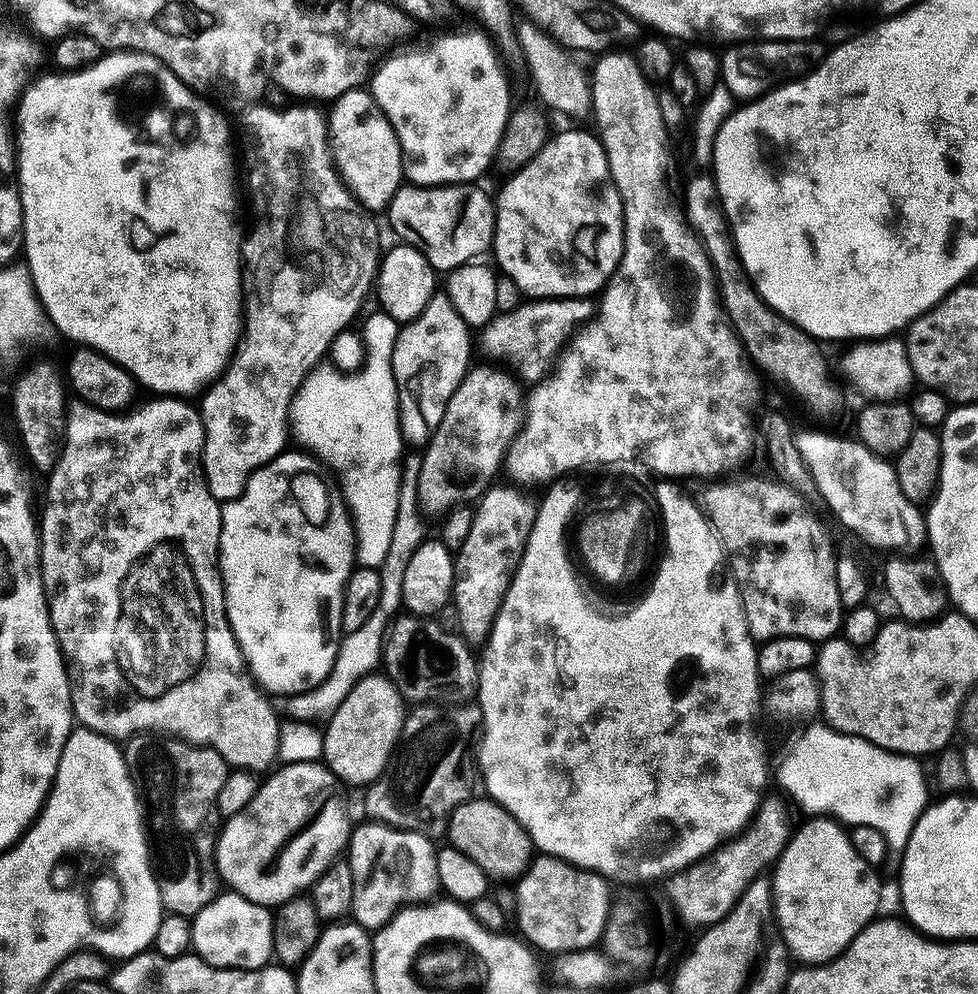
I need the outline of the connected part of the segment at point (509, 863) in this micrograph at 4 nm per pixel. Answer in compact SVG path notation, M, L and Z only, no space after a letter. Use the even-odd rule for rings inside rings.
M470 798L465 804L459 804L448 817L446 825L447 843L462 850L466 858L474 858L478 866L490 878L515 881L523 876L524 871L534 859L532 839L526 830L512 817L507 810L491 798L476 800Z

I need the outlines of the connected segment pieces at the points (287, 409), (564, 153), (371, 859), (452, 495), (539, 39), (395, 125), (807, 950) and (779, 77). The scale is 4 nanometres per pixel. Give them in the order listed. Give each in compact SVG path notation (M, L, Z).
M264 102L255 106L248 106L243 109L244 115L244 140L248 143L248 164L252 169L248 172L248 196L252 199L252 204L256 207L256 225L252 228L252 233L247 233L246 248L252 251L252 265L247 265L242 276L242 331L239 333L239 343L235 346L232 354L232 361L225 368L217 379L207 385L206 391L199 397L198 411L204 420L204 454L202 463L204 465L204 477L208 483L210 494L221 502L236 500L242 494L250 474L254 474L265 464L275 460L281 452L285 451L284 444L290 440L290 413L292 411L292 400L296 397L304 380L311 374L312 369L317 367L329 355L329 348L332 340L340 332L347 329L360 312L360 307L364 304L364 299L370 296L374 288L376 270L382 255L379 246L376 228L368 225L370 213L351 191L346 187L334 159L328 137L328 122L325 113L319 112L316 108L307 108L307 103L296 102L293 108L267 108Z
M557 132L545 142L542 148L525 165L522 165L507 177L509 180L501 186L500 193L495 193L496 232L492 236L491 251L496 252L496 260L500 263L501 268L499 268L499 271L511 278L525 297L537 300L551 300L561 296L588 298L603 289L620 264L620 259L624 253L624 200L612 180L608 156L604 152L604 146L599 135L591 136L588 132L560 132L557 136L556 134Z
M368 822L351 829L346 859L354 878L351 919L369 930L391 922L405 906L427 902L437 895L438 866L433 841L421 832L407 832L388 824Z
M469 367L462 378L458 390L446 402L446 414L442 414L442 422L432 429L426 447L423 449L424 461L420 464L420 474L416 478L417 490L420 492L421 505L429 512L447 513L455 509L463 500L475 501L484 495L484 492L493 483L492 475L501 471L505 463L508 447L512 439L519 434L520 428L526 419L526 392L520 389L521 381L500 368Z
M524 18L515 25L518 42L521 43L521 57L528 59L532 71L532 84L536 92L556 112L564 116L588 116L592 111L592 85L586 68L579 64L569 49L545 32L542 36L528 36L531 20Z
M483 31L478 32L452 32L449 36L440 36L433 44L428 44L425 48L412 48L409 52L400 52L397 56L392 56L389 60L384 60L380 64L380 69L373 71L370 76L370 91L372 97L376 99L376 105L384 111L384 117L390 122L394 134L400 143L400 151L404 157L404 171L407 179L414 184L425 186L435 186L437 184L467 184L479 181L479 176L494 164L496 152L499 150L503 140L504 131L507 129L508 116L514 109L512 102L512 88L508 85L508 76L500 69L502 63L498 55L497 47Z
M808 818L800 829L793 831L788 837L788 844L782 850L780 859L774 865L776 873L770 876L772 882L772 907L776 909L776 927L780 937L784 939L784 946L788 949L793 957L797 956L800 962L811 966L813 964L827 964L829 960L833 960L835 956L840 956L846 949L848 944L854 942L856 937L867 924L871 924L877 919L880 908L880 880L875 876L873 865L867 864L866 861L858 854L858 850L852 845L852 837L835 819L832 818Z
M819 39L811 40L760 40L759 42L740 42L735 46L728 46L725 52L719 53L720 57L720 80L728 87L736 98L747 102L763 96L770 86L775 86L789 78L799 78L805 72L819 64L826 51L825 45L820 45Z

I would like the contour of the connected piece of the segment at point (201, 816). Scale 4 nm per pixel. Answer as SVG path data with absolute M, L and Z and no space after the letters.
M183 739L172 747L172 753L176 756L176 765L180 768L180 804L178 805L180 824L184 824L188 832L194 833L196 848L200 848L200 856L205 856L206 859L196 860L196 868L192 868L188 876L164 876L164 868L160 868L160 864L168 864L168 856L160 856L160 848L156 846L151 849L150 858L165 913L173 912L191 918L218 895L218 887L216 888L218 873L213 856L218 825L222 817L216 809L216 799L218 790L222 790L222 782L226 782L230 766L224 761L222 754L218 754L218 750L203 744L185 742Z

